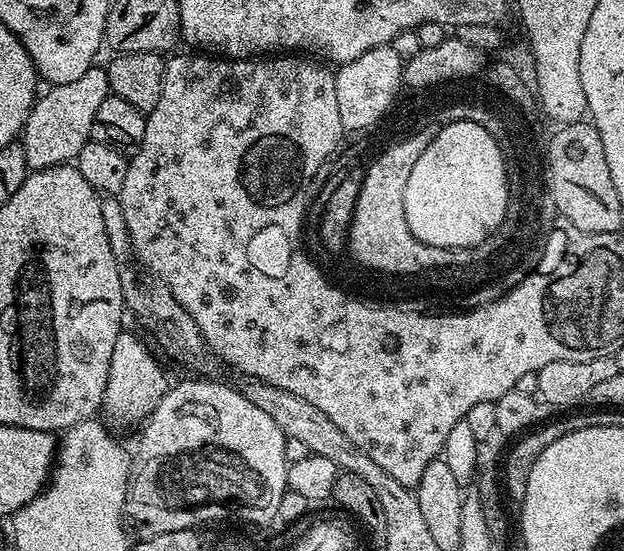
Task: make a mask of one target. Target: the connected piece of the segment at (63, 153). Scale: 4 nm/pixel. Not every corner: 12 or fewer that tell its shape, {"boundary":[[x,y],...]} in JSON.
{"boundary":[[94,66],[46,87],[19,142],[31,170],[76,161],[111,95]]}

